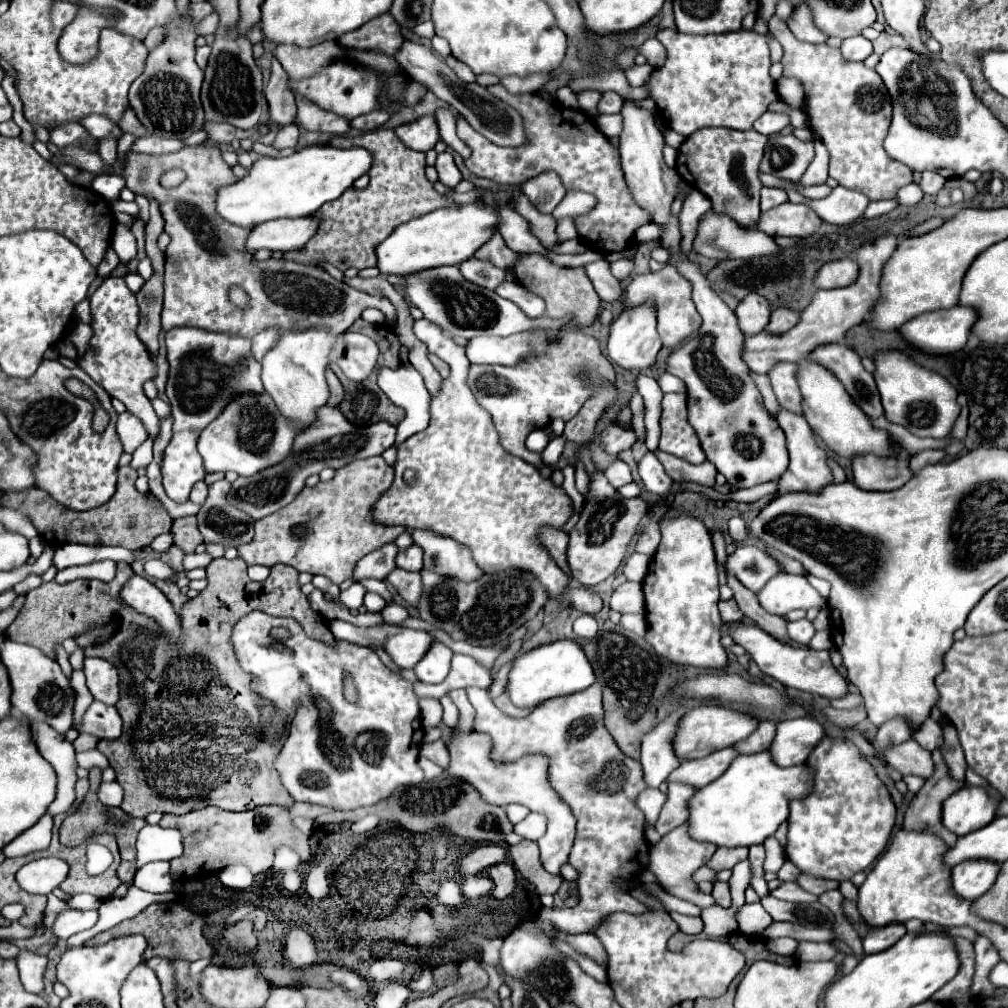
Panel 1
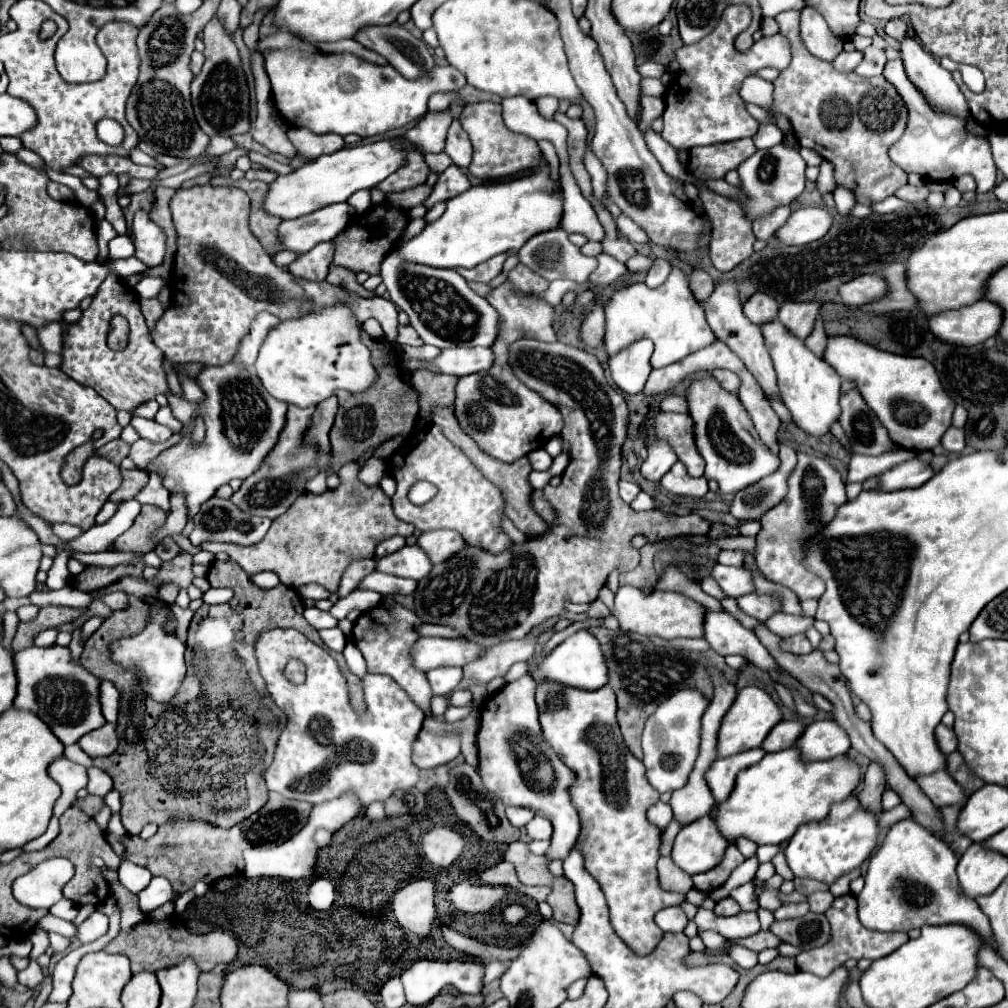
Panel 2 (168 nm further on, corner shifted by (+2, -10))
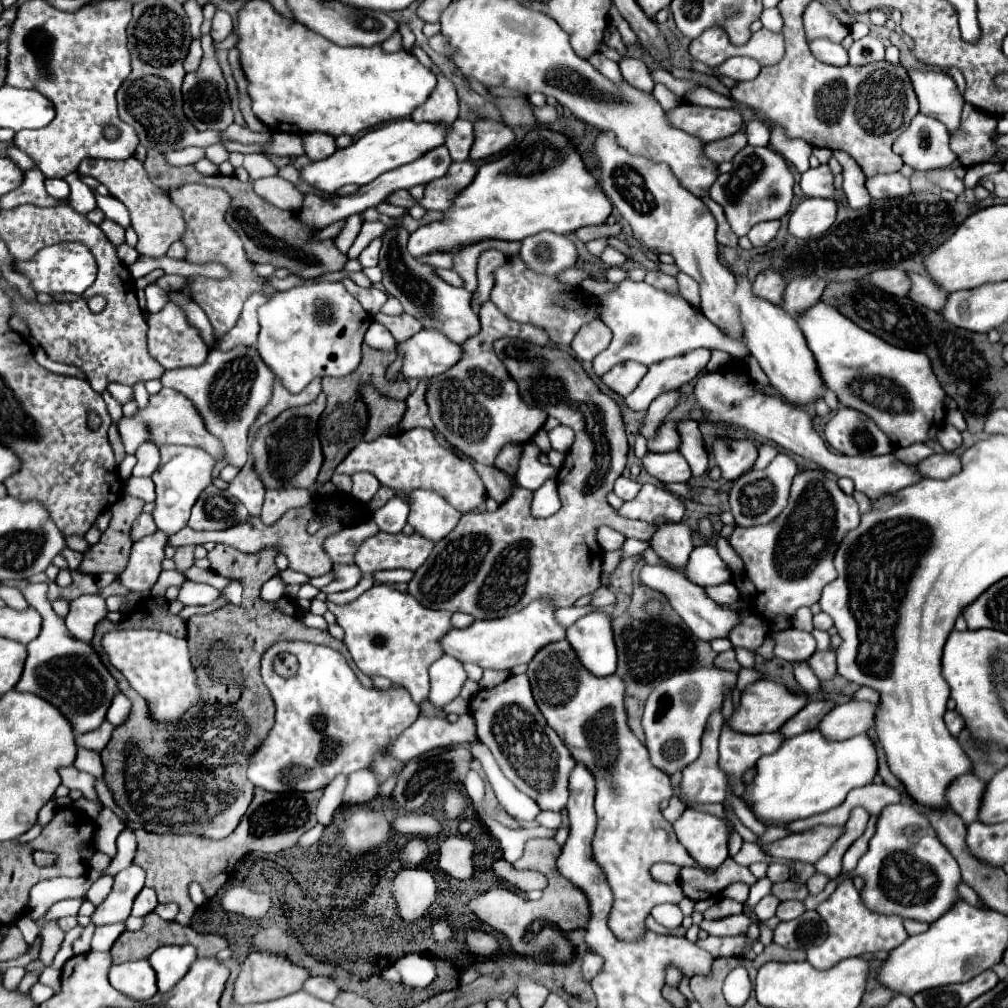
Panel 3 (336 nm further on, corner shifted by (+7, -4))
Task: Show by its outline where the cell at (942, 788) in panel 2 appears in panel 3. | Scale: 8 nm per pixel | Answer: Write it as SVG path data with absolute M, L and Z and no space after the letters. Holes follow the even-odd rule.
M961 775L959 779L955 779L951 783L951 787L947 789L947 801L949 807L959 813L959 817L963 817L963 823L969 825L973 821L977 821L979 815L979 801L983 799L983 789L985 789L985 781L981 781L975 775Z

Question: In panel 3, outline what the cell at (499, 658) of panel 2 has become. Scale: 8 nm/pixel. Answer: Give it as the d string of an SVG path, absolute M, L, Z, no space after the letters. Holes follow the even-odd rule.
M571 605L571 607L565 607L565 609L559 609L559 623L563 623L565 627L569 627L575 619L579 619L579 617L583 617L583 615L587 615L589 611L595 611L595 605L585 605L585 607L575 607L575 605Z

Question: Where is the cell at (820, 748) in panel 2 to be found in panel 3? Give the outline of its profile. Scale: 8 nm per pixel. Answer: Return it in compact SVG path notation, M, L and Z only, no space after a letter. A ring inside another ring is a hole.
M847 701L843 705L837 705L827 717L821 719L819 731L827 739L849 739L861 733L867 733L867 729L873 729L875 725L875 713L877 713L877 703L869 701Z

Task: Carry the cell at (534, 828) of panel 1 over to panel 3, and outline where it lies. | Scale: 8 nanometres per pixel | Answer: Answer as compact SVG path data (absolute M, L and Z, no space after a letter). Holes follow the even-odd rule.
M541 811L535 821L543 827L553 827L553 829L559 829L561 823L563 823L563 815L561 813L555 813L555 811Z

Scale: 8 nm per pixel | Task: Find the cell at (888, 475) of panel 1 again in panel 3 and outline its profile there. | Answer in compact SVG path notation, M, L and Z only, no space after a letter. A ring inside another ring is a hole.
M941 453L941 455L927 457L927 461L917 463L917 469L923 477L947 479L961 471L961 461L959 461L957 453Z

